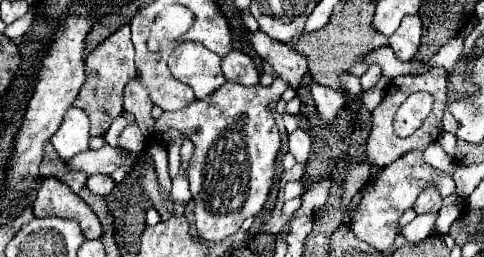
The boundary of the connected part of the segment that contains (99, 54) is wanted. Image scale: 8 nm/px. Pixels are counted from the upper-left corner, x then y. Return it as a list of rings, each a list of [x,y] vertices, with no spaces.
[[[124,25],[116,33],[112,33],[104,43],[100,43],[86,59],[86,81],[74,99],[74,107],[80,107],[86,111],[92,129],[90,135],[104,135],[110,127],[110,123],[118,117],[122,111],[122,93],[128,81],[136,77],[136,67],[134,67],[134,45],[130,41],[130,27]]]

